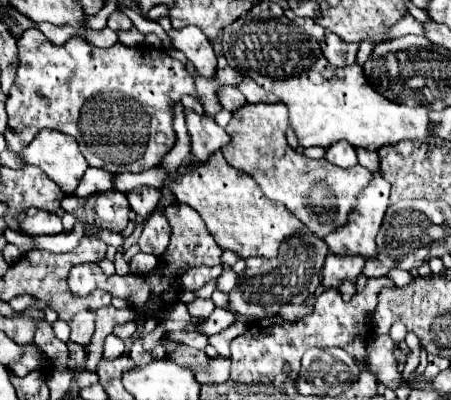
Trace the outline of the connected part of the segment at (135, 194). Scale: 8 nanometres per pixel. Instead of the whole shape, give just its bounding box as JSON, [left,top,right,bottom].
[127,187,161,217]

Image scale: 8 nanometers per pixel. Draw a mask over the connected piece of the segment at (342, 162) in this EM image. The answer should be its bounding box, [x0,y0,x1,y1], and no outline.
[325,143,357,167]

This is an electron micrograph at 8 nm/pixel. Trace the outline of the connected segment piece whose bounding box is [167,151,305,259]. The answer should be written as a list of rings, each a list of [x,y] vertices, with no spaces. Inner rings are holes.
[[[217,151],[207,163],[195,163],[179,179],[169,181],[167,185],[179,203],[189,205],[201,215],[217,245],[221,249],[235,251],[241,259],[273,259],[285,239],[289,239],[297,231],[305,231],[305,225],[295,219],[287,211],[287,207],[267,199],[255,179],[231,167],[221,151]]]

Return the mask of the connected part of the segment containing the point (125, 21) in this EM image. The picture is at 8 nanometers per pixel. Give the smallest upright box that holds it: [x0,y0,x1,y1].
[107,11,133,31]

